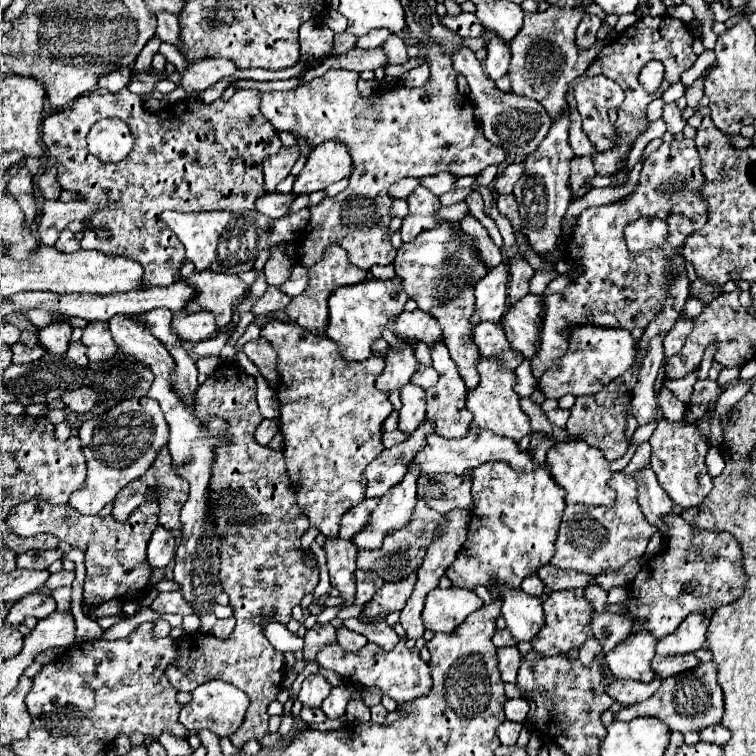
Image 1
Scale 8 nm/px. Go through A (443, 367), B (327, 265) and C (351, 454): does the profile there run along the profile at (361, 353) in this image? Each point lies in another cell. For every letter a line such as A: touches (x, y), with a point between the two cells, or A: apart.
A: apart
B: touches (329, 296)
C: touches (341, 354)

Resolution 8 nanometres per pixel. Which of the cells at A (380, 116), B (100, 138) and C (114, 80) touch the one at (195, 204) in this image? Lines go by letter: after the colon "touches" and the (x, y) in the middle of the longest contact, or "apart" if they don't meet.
A: touches (265, 115)
B: touches (96, 155)
C: touches (111, 91)

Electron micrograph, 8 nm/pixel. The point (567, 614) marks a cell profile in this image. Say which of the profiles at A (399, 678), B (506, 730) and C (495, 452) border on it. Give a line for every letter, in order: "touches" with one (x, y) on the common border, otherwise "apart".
A: apart
B: apart
C: apart

